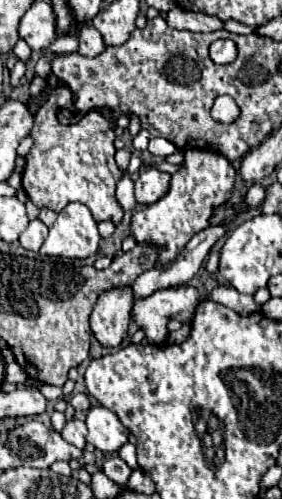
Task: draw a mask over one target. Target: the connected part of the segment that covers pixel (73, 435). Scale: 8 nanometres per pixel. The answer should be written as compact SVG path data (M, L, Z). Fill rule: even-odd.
M71 419L71 421L65 423L65 427L63 427L63 431L61 431L61 437L63 437L67 443L83 449L83 447L85 447L85 433L87 433L85 423L83 423L81 419Z

